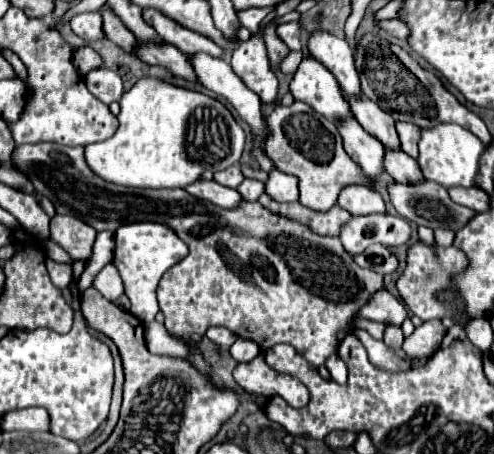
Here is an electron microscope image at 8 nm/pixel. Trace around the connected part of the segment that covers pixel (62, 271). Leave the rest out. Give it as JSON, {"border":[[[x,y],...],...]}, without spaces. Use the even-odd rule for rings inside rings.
{"border":[[[47,258],[45,264],[47,264],[47,270],[49,270],[49,276],[51,276],[53,284],[61,286],[61,288],[67,288],[69,282],[73,280],[73,268],[71,268],[71,264],[57,264],[51,258]]]}

